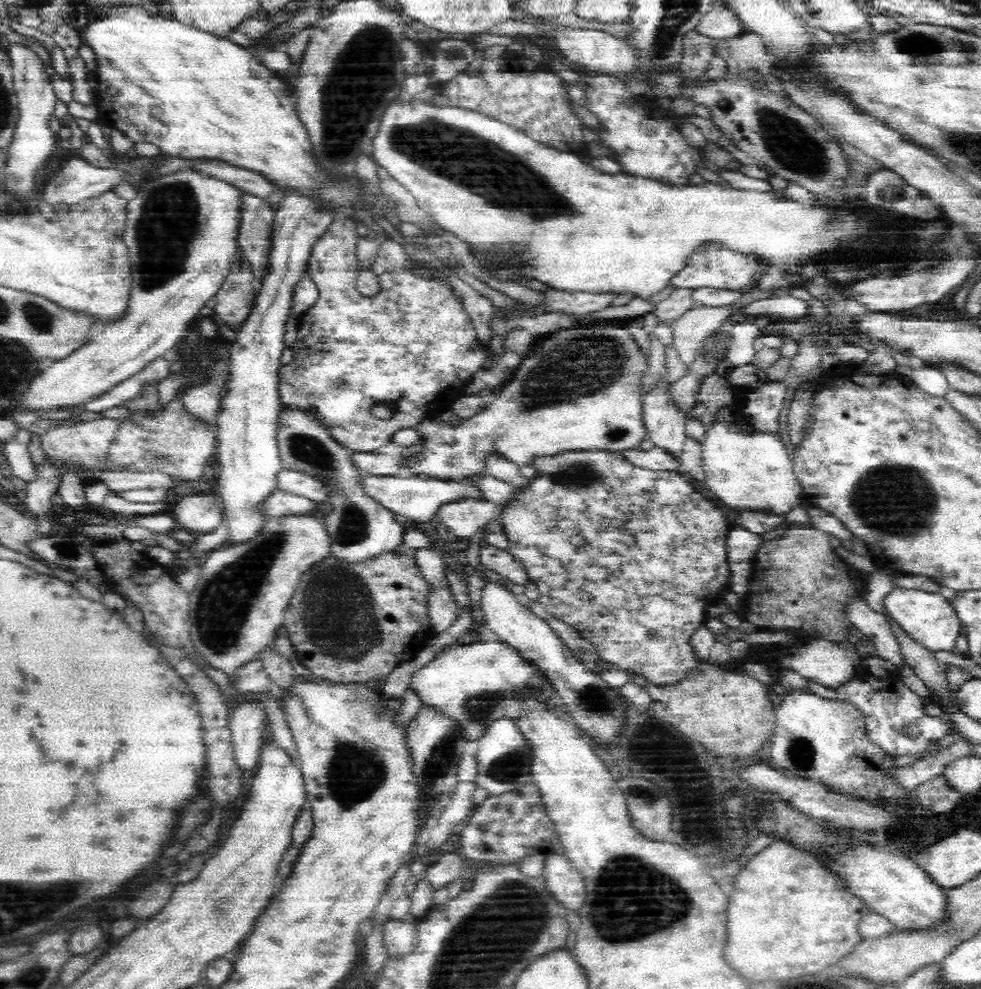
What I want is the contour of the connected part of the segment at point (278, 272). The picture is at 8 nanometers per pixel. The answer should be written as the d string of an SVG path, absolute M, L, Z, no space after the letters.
M286 195L276 210L273 218L272 232L270 232L270 248L266 256L265 272L262 276L262 288L254 296L253 306L248 318L244 321L243 327L237 334L235 343L229 347L229 382L227 384L227 395L223 400L223 409L217 418L217 450L214 454L221 464L218 480L214 490L210 490L222 500L222 508L226 515L228 534L224 546L235 547L257 539L266 528L271 518L264 513L264 506L268 498L278 492L277 476L281 471L280 456L277 445L277 432L280 427L282 405L278 399L278 370L280 370L280 356L282 349L286 347L284 334L286 324L291 316L291 304L296 284L307 276L307 264L312 247L316 241L326 232L328 226L335 218L330 213L316 211L314 207L302 200Z

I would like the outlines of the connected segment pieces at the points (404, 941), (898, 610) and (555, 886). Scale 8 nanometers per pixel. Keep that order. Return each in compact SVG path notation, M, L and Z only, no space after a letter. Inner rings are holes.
M390 919L383 925L384 942L389 948L390 958L410 953L417 940L412 920Z
M898 587L884 597L884 613L910 639L929 651L952 650L956 639L962 634L961 620L955 607L942 595Z
M552 851L545 854L543 875L552 896L564 907L577 911L584 906L587 899L585 878L564 854Z

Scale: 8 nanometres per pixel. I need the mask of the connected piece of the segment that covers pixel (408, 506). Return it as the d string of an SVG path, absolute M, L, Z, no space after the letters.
M362 471L356 472L356 483L361 486L361 492L370 498L374 504L388 510L399 520L410 520L414 523L431 522L442 506L460 502L460 500L472 500L473 502L490 502L488 494L480 489L479 477L462 481L445 481L444 479L426 479L414 475L374 476Z

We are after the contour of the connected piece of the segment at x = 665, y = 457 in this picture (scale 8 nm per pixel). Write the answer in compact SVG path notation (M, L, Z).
M653 447L650 450L643 449L628 449L620 450L620 457L626 463L642 470L650 471L670 471L679 473L681 465L678 465L670 455L664 453L662 449Z

